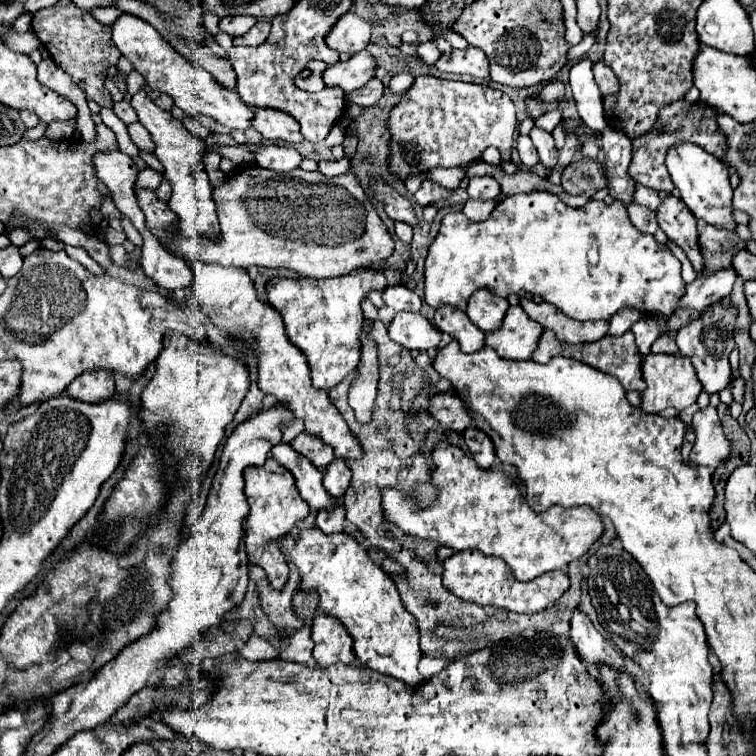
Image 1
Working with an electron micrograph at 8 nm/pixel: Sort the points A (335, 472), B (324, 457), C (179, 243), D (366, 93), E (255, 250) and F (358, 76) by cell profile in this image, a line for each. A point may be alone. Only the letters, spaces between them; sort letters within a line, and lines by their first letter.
A
B
C E
D
F

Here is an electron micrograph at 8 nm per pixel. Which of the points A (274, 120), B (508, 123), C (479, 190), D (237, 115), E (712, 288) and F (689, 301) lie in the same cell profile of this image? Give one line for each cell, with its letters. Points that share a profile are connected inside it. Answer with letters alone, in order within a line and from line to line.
A
B
C
D
E F

